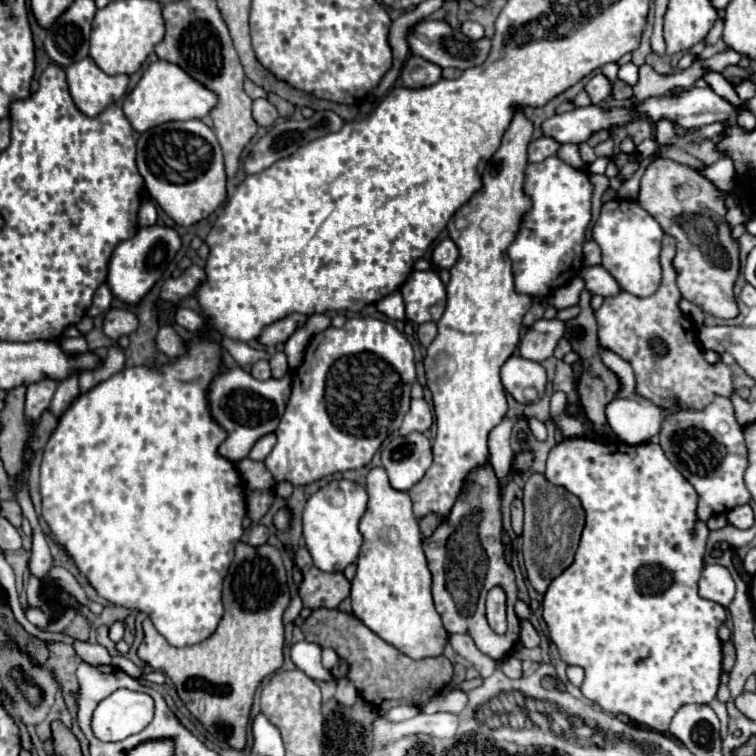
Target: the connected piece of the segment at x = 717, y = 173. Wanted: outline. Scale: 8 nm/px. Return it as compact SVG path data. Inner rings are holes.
M723 157L717 163L709 165L707 169L703 169L703 175L707 179L713 179L713 183L717 183L717 187L721 187L723 191L731 191L737 185L737 171L731 157Z

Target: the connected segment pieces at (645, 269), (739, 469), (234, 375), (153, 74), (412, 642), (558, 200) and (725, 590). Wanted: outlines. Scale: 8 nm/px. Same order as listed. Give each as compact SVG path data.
M613 199L603 203L601 215L593 225L593 241L601 247L601 265L615 277L619 287L637 297L649 297L661 283L661 239L663 229L637 201Z
M715 397L705 409L675 409L659 431L659 445L673 467L695 487L699 495L697 519L707 521L711 515L727 513L749 503L751 495L745 487L743 473L747 469L747 447L743 427L735 421L733 403L727 397Z
M241 367L219 373L209 387L211 413L213 413L215 421L229 433L227 441L219 447L219 453L233 463L245 459L259 437L273 433L277 429L281 415L285 411L289 393L291 393L289 375L285 375L281 379L271 377L267 381L259 381L251 373L243 371Z
M155 61L147 67L135 89L125 97L121 109L131 127L137 133L147 131L149 127L157 127L167 121L187 121L187 119L201 119L205 117L217 103L217 95L211 91L205 91L201 83L195 79L189 79L181 67L165 61Z
M383 467L367 475L369 507L359 523L363 545L357 557L357 573L351 581L353 615L373 633L411 659L439 657L447 645L447 631L431 597L431 573L421 549L421 531L411 511L411 497L389 485Z
M547 157L541 163L527 165L523 191L531 199L531 209L525 213L517 237L507 249L513 263L515 291L531 297L547 297L553 289L569 283L581 271L581 247L585 229L591 221L593 185L583 171L569 167L557 157Z
M705 565L699 579L699 595L727 607L735 595L731 573L723 565Z

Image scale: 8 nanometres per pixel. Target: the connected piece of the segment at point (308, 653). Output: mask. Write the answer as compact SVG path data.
M301 641L291 647L291 661L315 681L331 679L331 671L321 665L321 647L317 643Z

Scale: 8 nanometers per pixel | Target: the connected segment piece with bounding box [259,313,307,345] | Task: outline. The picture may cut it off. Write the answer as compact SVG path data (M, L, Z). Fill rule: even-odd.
M293 313L293 315L285 317L285 319L279 319L277 323L265 327L265 331L261 333L259 341L261 341L263 345L283 343L283 341L287 341L287 339L293 335L295 329L303 327L305 321L307 321L307 315L301 315L301 313Z

